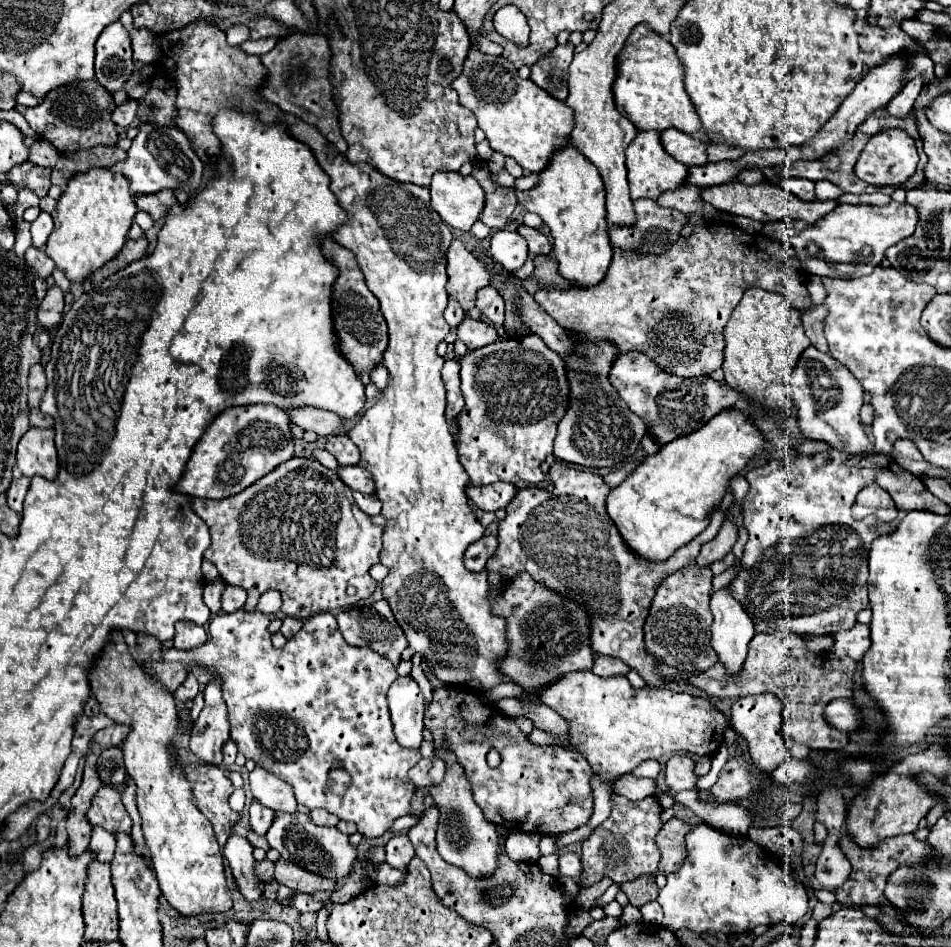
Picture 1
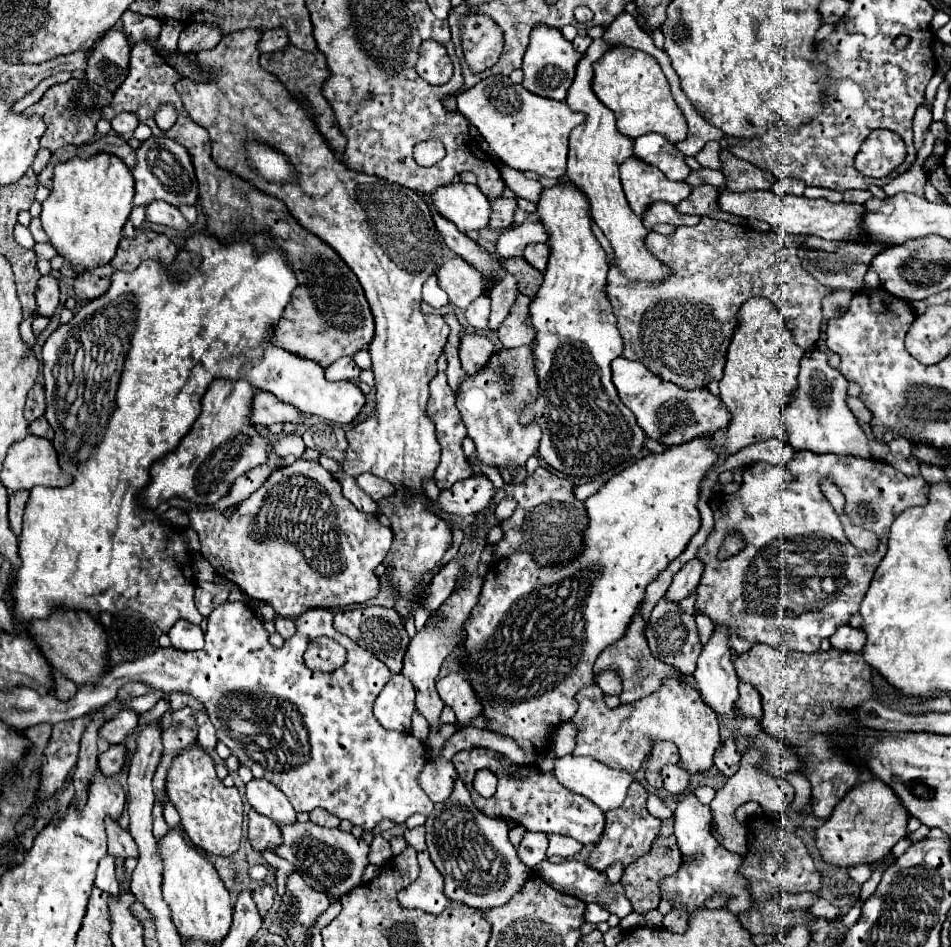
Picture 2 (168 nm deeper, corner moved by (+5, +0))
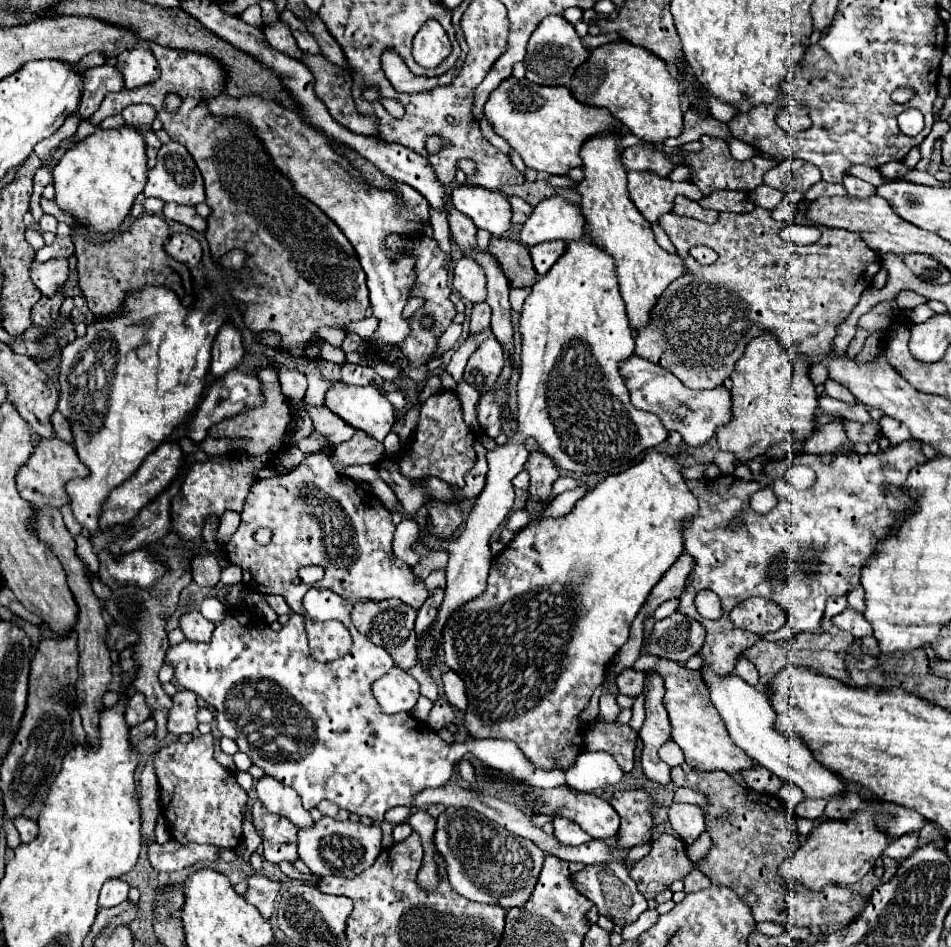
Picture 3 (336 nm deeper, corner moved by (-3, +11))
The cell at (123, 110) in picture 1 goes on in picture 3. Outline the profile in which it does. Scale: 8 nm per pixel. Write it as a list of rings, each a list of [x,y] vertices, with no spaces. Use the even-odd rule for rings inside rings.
[[[129,105],[123,109],[121,115],[129,125],[149,127],[153,123],[153,119],[157,117],[157,111],[151,105]]]

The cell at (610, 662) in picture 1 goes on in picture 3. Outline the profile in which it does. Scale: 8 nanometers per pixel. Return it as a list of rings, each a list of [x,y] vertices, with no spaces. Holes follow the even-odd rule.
[[[625,669],[619,679],[617,679],[617,685],[619,685],[619,693],[623,695],[629,695],[629,697],[639,697],[641,691],[643,691],[643,673],[639,671],[633,671],[633,669]]]

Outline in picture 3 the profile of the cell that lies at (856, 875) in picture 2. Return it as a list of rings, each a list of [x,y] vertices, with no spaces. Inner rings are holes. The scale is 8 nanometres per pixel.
[[[879,857],[875,862],[875,866],[882,866],[884,868],[884,875],[881,881],[886,882],[895,875],[895,871],[897,870],[897,861],[890,857]]]

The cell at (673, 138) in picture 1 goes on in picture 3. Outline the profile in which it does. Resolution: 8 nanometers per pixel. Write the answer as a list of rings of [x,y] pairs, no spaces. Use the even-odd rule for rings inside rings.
[[[655,145],[655,149],[645,147],[629,147],[621,155],[625,171],[649,171],[659,177],[667,177],[671,169],[675,169],[673,163],[667,163],[667,155],[663,153],[661,145]]]

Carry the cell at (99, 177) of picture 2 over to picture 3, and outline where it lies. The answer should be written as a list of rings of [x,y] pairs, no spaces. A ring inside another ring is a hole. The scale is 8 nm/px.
[[[133,125],[119,129],[97,129],[87,139],[65,151],[53,169],[55,203],[71,213],[77,227],[89,233],[111,233],[129,215],[133,201],[147,181],[145,139]]]

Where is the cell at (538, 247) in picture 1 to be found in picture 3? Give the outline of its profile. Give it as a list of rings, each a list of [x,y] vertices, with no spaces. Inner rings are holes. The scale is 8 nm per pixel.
[[[551,241],[551,243],[539,243],[535,247],[531,247],[531,259],[533,259],[533,269],[539,275],[545,275],[553,263],[565,253],[567,243],[563,241]]]

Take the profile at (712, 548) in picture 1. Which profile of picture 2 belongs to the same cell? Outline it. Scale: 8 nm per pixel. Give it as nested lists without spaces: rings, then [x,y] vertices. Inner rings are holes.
[[[699,558],[689,560],[687,564],[683,564],[683,568],[673,576],[673,582],[667,590],[667,600],[683,600],[691,594],[691,590],[695,590],[695,586],[699,584],[703,574],[703,562]]]

